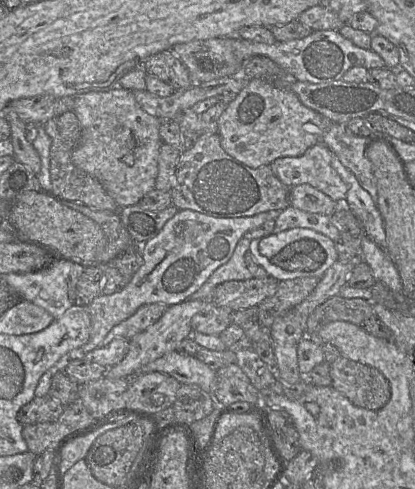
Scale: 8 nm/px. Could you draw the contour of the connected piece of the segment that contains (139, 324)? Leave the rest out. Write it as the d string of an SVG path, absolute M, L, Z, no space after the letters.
M163 303L141 306L131 317L112 328L101 342L101 347L109 345L115 338L131 340L134 336L155 323L165 313L167 308Z

